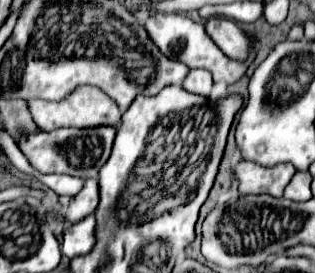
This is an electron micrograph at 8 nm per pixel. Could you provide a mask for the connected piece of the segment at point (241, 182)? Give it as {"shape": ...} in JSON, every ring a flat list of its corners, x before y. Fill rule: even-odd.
{"shape":[[239,160,233,166,233,178,237,182,239,196,243,194,271,194,275,198,283,196,285,186,297,170,291,164,279,164,275,168,259,166,257,162]]}

